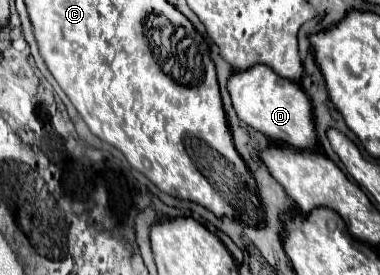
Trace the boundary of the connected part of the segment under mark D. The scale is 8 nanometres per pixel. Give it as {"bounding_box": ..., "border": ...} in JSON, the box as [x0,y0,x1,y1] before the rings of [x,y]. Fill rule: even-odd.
{"bounding_box":[228,65,318,151],"border":[[[254,65],[246,71],[232,73],[228,79],[228,93],[238,117],[248,127],[300,151],[312,151],[318,147],[316,127],[312,125],[312,103],[308,101],[308,95],[300,89],[300,85],[276,75],[268,65]]]}

